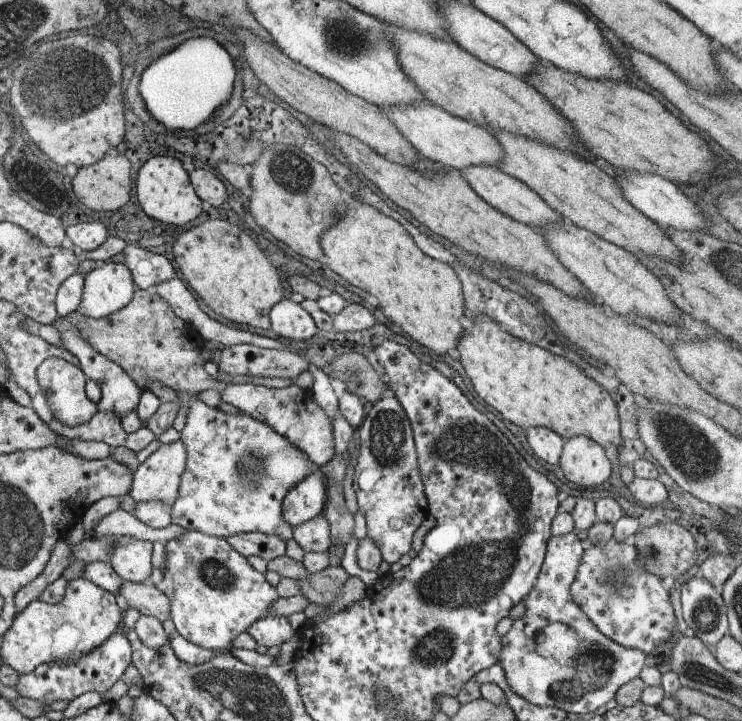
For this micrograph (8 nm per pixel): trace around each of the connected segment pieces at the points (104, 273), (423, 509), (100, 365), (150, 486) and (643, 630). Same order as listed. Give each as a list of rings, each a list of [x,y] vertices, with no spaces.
[[[106,262],[86,275],[78,312],[96,320],[106,318],[128,306],[140,289],[124,263]]]
[[[396,396],[373,404],[362,426],[359,426],[360,452],[354,466],[354,490],[359,511],[367,522],[370,536],[382,551],[388,564],[412,550],[413,536],[430,514],[423,477],[416,462],[413,430],[407,412]]]
[[[56,317],[53,326],[60,332],[62,346],[79,358],[80,367],[83,369],[83,373],[86,377],[96,380],[100,386],[101,399],[97,403],[99,410],[102,412],[114,412],[118,418],[122,418],[126,416],[126,414],[137,410],[143,390],[135,382],[135,379],[133,379],[119,363],[115,363],[112,359],[100,354],[99,351],[88,342],[88,339],[84,338],[83,334],[80,334],[80,330],[68,320],[68,317]]]
[[[181,439],[171,444],[161,444],[136,469],[130,492],[132,498],[144,502],[160,500],[172,506],[178,498],[186,463],[186,446]]]
[[[610,540],[606,545],[586,545],[570,596],[604,636],[622,646],[644,650],[648,654],[662,644],[662,640],[666,642],[676,627],[670,594],[662,582],[662,578],[649,574],[638,562],[638,552],[632,540]]]

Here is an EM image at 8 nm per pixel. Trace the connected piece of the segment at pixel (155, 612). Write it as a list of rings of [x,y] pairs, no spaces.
[[[125,581],[118,595],[126,608],[136,608],[141,615],[150,615],[161,623],[171,617],[171,600],[159,586],[150,581],[146,583],[131,583]]]

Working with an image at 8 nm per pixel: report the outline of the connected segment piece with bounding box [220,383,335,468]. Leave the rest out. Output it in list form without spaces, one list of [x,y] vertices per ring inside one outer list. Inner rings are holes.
[[[250,383],[229,384],[223,386],[220,393],[222,401],[233,404],[238,410],[251,415],[258,422],[267,423],[272,430],[290,439],[297,447],[300,447],[300,450],[306,451],[312,462],[321,468],[324,468],[332,459],[335,438],[331,418],[296,384],[284,388],[268,388]]]

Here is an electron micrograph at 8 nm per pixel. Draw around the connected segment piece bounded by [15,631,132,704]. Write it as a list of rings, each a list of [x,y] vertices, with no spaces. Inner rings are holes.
[[[116,631],[103,645],[92,650],[78,660],[56,660],[38,665],[31,673],[24,674],[20,678],[20,684],[15,686],[18,694],[24,698],[40,700],[40,702],[51,704],[58,700],[74,700],[81,694],[98,691],[104,694],[110,690],[118,680],[122,679],[126,668],[132,660],[132,646],[127,638],[126,631]]]

